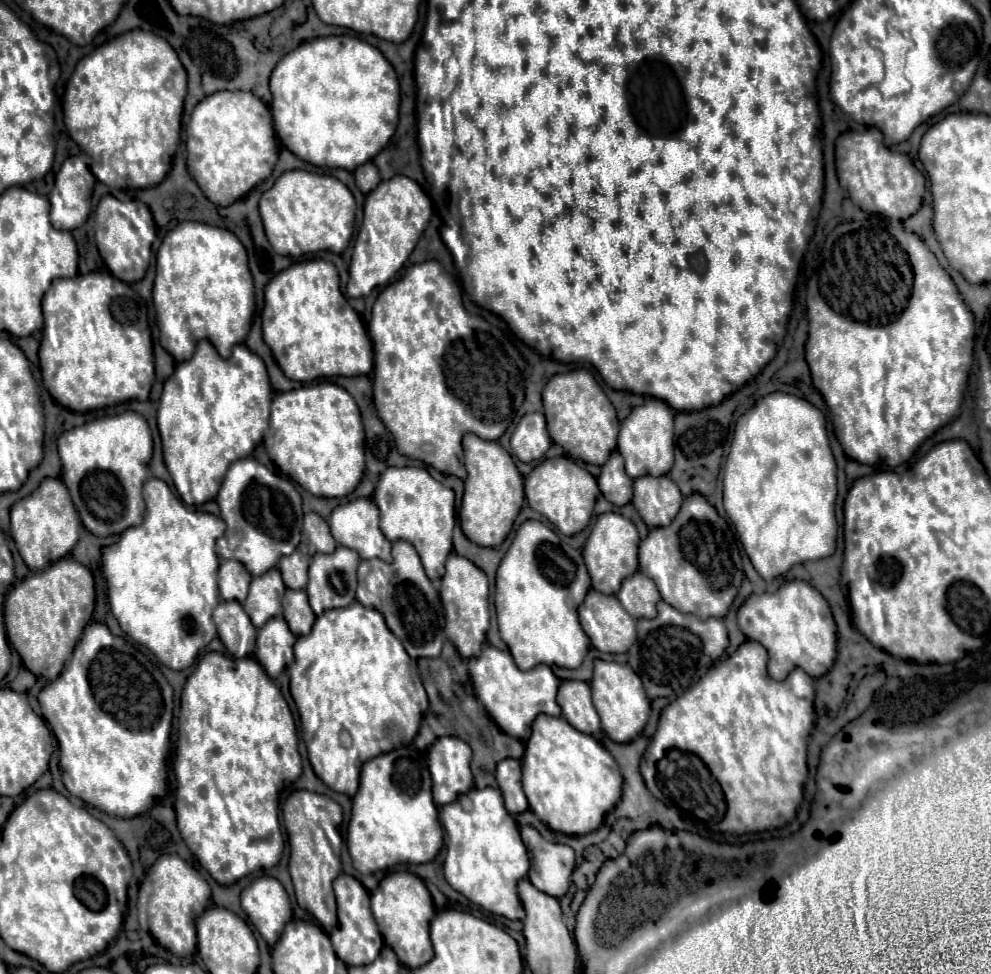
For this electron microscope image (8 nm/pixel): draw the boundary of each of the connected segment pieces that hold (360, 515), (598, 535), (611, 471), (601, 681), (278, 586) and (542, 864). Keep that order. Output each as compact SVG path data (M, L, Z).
M358 498L354 502L340 504L332 510L332 514L328 518L330 532L338 544L356 550L362 560L380 558L384 562L392 562L392 554L390 554L392 542L388 542L388 538L384 538L378 522L380 522L380 510L376 510L376 504L372 502L372 498Z
M606 512L596 518L596 524L584 544L582 556L592 578L592 588L602 594L616 594L620 582L638 570L638 530L636 526L616 512Z
M618 450L610 454L610 460L602 466L598 486L604 498L616 506L624 506L632 500L632 478L624 472L624 458Z
M596 660L590 686L592 686L594 706L596 706L596 712L602 722L602 730L614 742L634 740L646 726L648 714L650 714L650 700L646 698L646 692L644 692L644 686L642 686L638 674L628 664Z
M278 568L264 572L260 578L252 578L252 586L244 602L244 610L252 618L252 624L256 628L260 628L266 620L282 612L284 592L286 586L282 582Z
M520 826L530 859L528 880L542 892L560 898L570 886L576 856L570 846L548 842L534 826Z

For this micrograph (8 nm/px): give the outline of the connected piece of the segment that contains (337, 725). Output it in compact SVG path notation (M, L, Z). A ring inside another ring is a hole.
M352 602L352 606L340 608L340 610L326 610L322 616L316 618L312 626L312 632L308 636L300 636L294 644L294 665L287 670L289 676L290 693L298 712L300 712L300 722L302 722L302 732L304 732L304 742L308 746L308 756L310 756L310 764L316 772L316 776L332 790L342 792L342 794L356 794L358 784L360 784L360 766L368 760L368 758L376 758L388 750L396 750L398 746L406 746L414 740L416 732L418 732L421 720L428 711L428 697L423 687L417 661L412 659L402 646L402 642L388 630L384 616L378 610L366 610L360 602Z

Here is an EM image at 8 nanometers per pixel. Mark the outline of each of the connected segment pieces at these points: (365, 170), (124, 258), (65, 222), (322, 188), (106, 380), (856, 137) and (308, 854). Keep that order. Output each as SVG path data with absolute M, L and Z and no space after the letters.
M366 162L366 164L358 166L354 170L354 176L356 176L356 186L364 194L368 194L370 190L374 190L380 184L380 172L378 172L378 168L372 162Z
M108 194L100 200L93 217L96 220L95 241L108 270L128 284L142 280L152 256L152 240L156 238L156 224L148 206L135 199L120 202Z
M70 156L55 175L55 183L48 196L50 222L58 230L74 230L82 226L90 214L90 196L94 188L94 174L80 156Z
M306 170L284 172L260 198L260 216L268 242L282 256L302 256L330 250L340 254L352 236L356 202L352 192L334 176Z
M88 272L74 278L60 278L52 282L42 300L44 330L40 344L42 380L58 404L74 412L98 410L126 400L146 400L154 382L154 356L150 330L136 326L122 326L110 314L112 298L116 298L114 276L108 272Z
M878 128L840 134L836 138L836 170L840 186L848 192L850 200L864 212L906 220L922 204L926 184L924 174L916 170L906 154L888 150L882 142L882 132Z
M296 790L288 796L282 806L282 820L290 846L288 869L290 876L292 876L292 882L294 882L298 906L308 910L310 914L314 914L322 922L321 925L317 921L320 927L327 933L331 933L338 924L337 904L332 884L342 870L340 853L344 840L339 831L342 822L342 808L327 796L306 790Z

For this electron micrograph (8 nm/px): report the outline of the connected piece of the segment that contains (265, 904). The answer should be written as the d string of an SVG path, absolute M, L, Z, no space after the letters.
M260 876L242 890L240 902L262 938L274 946L284 924L292 918L290 898L282 884L272 876Z

